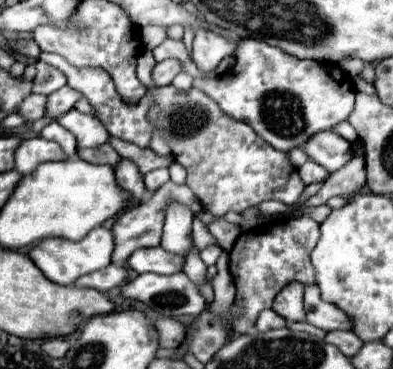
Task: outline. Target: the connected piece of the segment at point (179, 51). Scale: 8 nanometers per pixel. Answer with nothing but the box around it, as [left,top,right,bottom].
[152,38,218,78]

